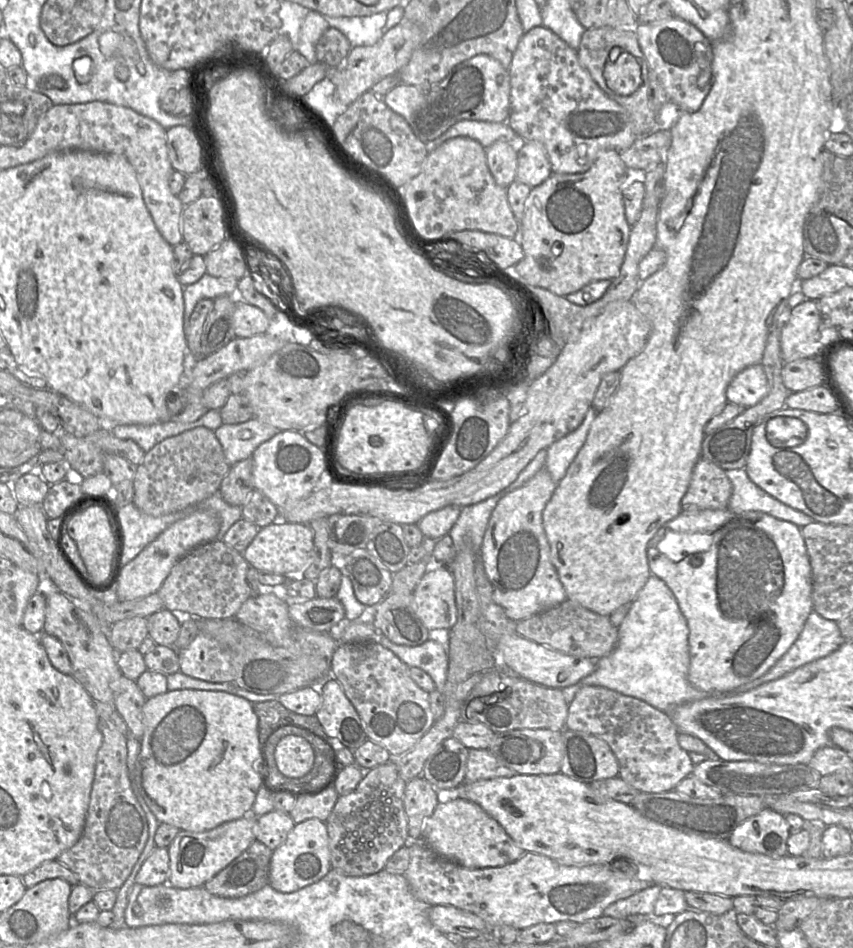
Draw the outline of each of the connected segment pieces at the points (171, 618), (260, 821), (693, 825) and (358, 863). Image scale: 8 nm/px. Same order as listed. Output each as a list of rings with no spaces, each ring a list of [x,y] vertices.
[[[167,609],[153,613],[146,618],[149,637],[156,645],[174,647],[180,632],[182,618]]]
[[[273,810],[256,818],[255,838],[275,850],[285,841],[294,825],[289,813]]]
[[[673,790],[659,793],[640,792],[630,804],[643,817],[681,832],[707,839],[728,840],[734,829],[766,808],[758,795],[722,795],[716,799],[690,797]]]
[[[394,761],[364,772],[357,788],[339,796],[325,821],[331,868],[349,876],[366,876],[384,869],[389,858],[409,842],[404,810],[406,781],[400,776]]]

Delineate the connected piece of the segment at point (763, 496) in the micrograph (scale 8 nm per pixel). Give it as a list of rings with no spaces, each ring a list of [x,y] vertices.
[[[744,468],[725,470],[725,472],[732,484],[728,510],[763,512],[780,520],[791,522],[799,528],[813,522],[808,515],[780,502],[759,488],[749,479]]]

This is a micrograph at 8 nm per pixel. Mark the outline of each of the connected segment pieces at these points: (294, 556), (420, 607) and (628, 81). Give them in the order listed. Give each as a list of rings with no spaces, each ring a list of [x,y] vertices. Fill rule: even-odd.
[[[278,519],[259,529],[255,538],[243,552],[243,556],[249,566],[253,566],[259,572],[284,575],[287,581],[303,573],[312,558],[313,548],[313,530],[309,524]]]
[[[433,565],[413,590],[415,612],[428,630],[450,630],[457,620],[454,577],[447,565]]]
[[[613,48],[604,67],[607,86],[621,96],[632,95],[641,84],[641,67],[627,51]]]

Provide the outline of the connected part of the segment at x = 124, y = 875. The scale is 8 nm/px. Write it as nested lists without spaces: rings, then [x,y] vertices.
[[[99,722],[103,735],[94,781],[80,839],[56,859],[91,890],[118,890],[131,874],[148,840],[148,822],[132,789],[127,766],[127,735]]]

